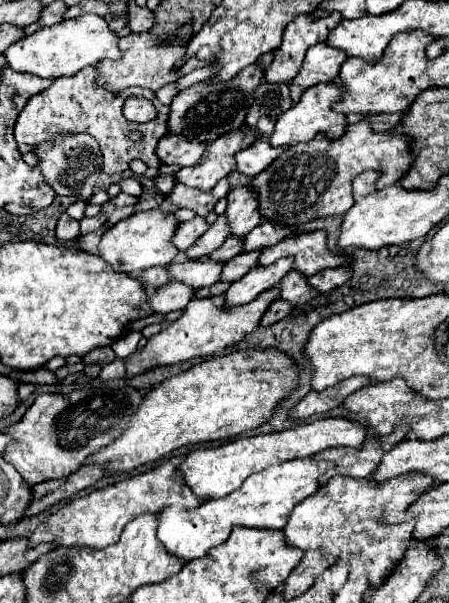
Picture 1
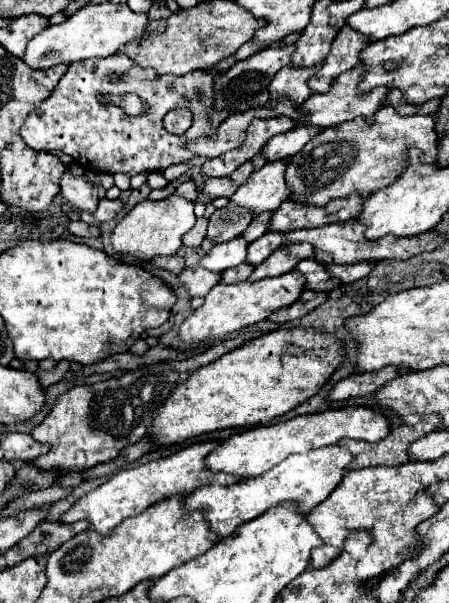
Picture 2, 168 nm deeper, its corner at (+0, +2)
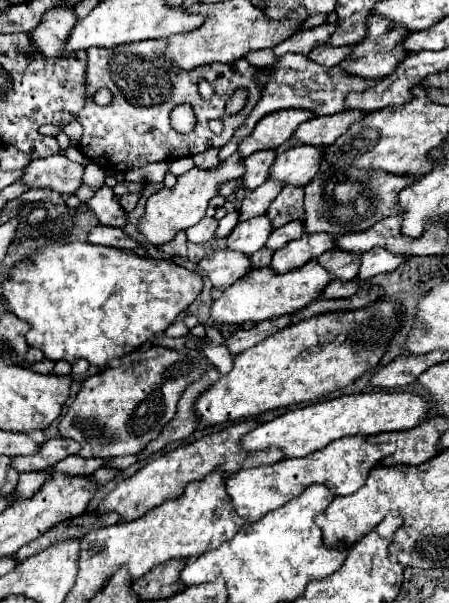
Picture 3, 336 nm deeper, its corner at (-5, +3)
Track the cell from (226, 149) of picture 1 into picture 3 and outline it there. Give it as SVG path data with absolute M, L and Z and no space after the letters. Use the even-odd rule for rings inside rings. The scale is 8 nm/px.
M282 110L282 112L272 112L270 116L264 116L256 124L254 134L240 142L238 154L244 160L258 150L276 150L278 146L288 142L288 138L302 122L310 120L312 116L314 116L312 112L302 112L302 110Z

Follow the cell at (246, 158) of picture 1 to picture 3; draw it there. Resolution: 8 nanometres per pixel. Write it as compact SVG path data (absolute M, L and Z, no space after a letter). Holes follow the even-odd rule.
M338 112L332 116L316 116L308 120L306 124L300 124L294 136L302 144L310 146L322 146L322 144L332 144L338 136L342 136L350 124L358 122L364 114L362 112Z

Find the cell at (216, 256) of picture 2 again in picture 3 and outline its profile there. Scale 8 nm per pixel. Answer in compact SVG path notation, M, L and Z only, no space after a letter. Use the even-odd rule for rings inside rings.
M256 216L252 220L236 224L232 234L228 236L226 248L250 256L250 254L258 252L260 248L264 248L270 232L272 232L272 228L270 228L268 216Z

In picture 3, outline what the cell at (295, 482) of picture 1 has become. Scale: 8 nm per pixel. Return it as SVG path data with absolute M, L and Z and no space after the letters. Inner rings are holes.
M364 436L338 438L330 446L322 448L318 452L312 452L310 456L286 458L286 460L280 460L270 466L246 468L232 476L226 476L226 492L232 500L234 512L246 522L256 522L270 510L276 510L282 504L286 504L288 500L292 500L294 496L298 496L310 484L322 484L330 492L334 492L334 496L346 496L346 494L356 492L364 484L368 472L382 458L386 458L390 452L394 452L394 448L396 448L396 444L372 446L366 442Z

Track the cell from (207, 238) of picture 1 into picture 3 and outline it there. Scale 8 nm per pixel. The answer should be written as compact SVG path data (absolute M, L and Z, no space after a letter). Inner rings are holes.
M266 180L262 186L258 186L256 190L252 190L240 204L238 208L238 220L244 222L244 220L250 220L250 218L256 218L256 216L262 216L266 214L268 206L272 204L272 200L280 194L282 190L282 184L276 182L276 180Z

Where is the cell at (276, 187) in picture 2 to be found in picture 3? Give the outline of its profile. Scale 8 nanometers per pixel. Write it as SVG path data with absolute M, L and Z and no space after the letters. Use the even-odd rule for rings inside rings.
M298 144L276 156L270 166L268 180L278 180L284 186L306 186L318 172L322 162L322 148Z

